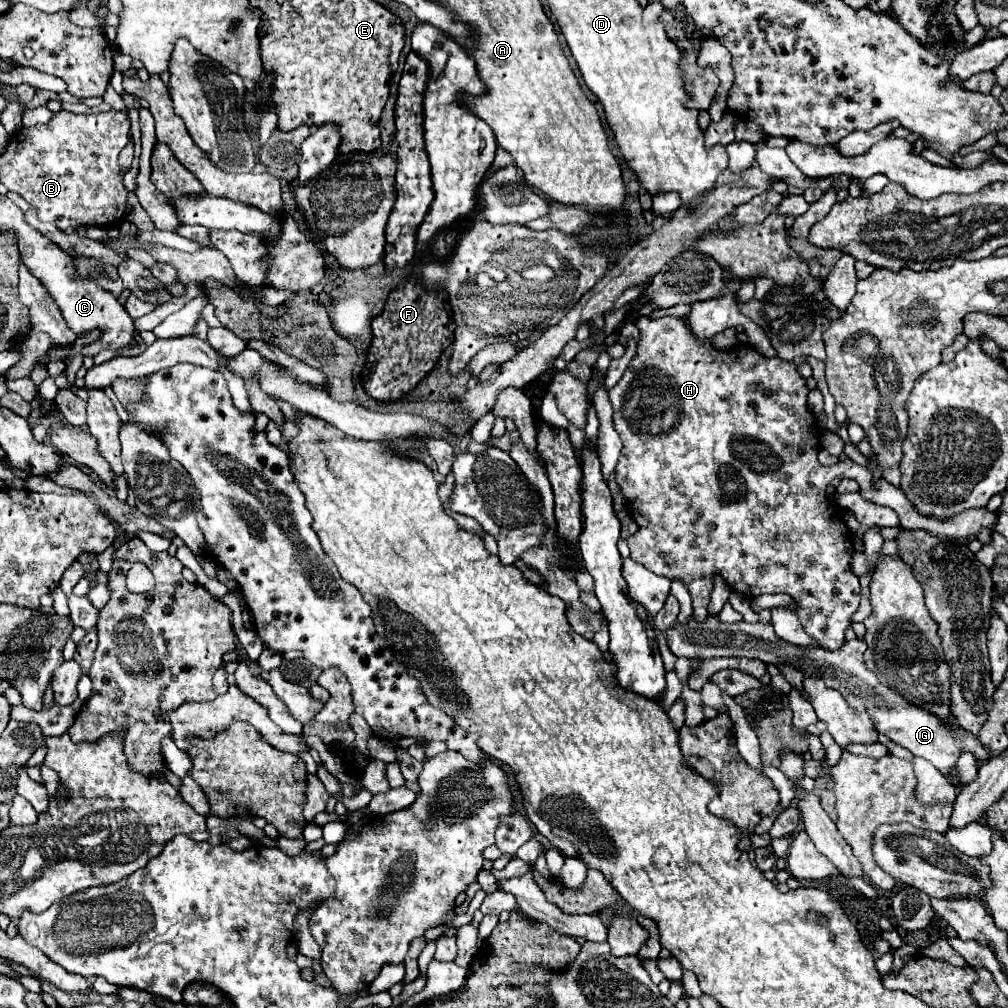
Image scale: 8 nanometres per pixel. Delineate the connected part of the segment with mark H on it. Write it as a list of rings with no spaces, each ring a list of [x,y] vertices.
[[[639,316],[635,320],[635,326],[641,332],[641,338],[637,342],[637,354],[633,356],[633,360],[629,362],[623,378],[609,390],[609,398],[613,404],[613,426],[617,430],[617,434],[623,440],[623,450],[619,456],[619,464],[615,468],[617,474],[617,484],[621,486],[621,492],[627,500],[627,508],[629,514],[635,518],[639,530],[627,538],[629,550],[631,550],[631,558],[639,564],[643,564],[647,570],[665,576],[669,580],[679,580],[681,584],[687,586],[691,600],[693,600],[693,616],[695,620],[705,620],[707,616],[707,604],[709,604],[709,596],[715,584],[715,578],[721,576],[729,588],[733,588],[737,594],[745,596],[745,598],[757,598],[765,592],[769,594],[789,594],[797,608],[797,616],[805,628],[805,632],[815,638],[821,646],[825,646],[827,650],[837,650],[843,646],[845,638],[845,630],[851,626],[851,616],[853,612],[859,608],[859,598],[861,598],[861,588],[859,588],[859,580],[851,570],[851,556],[853,556],[853,542],[851,542],[851,534],[847,532],[847,526],[843,524],[843,516],[837,510],[837,506],[833,504],[833,500],[827,498],[827,486],[831,484],[833,478],[853,478],[860,486],[862,497],[875,504],[881,506],[889,506],[899,514],[899,522],[903,528],[923,528],[935,536],[941,538],[953,538],[953,540],[967,540],[977,536],[983,528],[993,530],[995,524],[995,512],[989,512],[987,508],[975,508],[975,510],[965,510],[963,514],[957,514],[955,518],[947,522],[941,520],[933,520],[933,518],[925,518],[921,516],[917,510],[913,510],[913,506],[909,504],[909,500],[903,496],[903,492],[897,486],[891,486],[887,480],[881,478],[873,481],[873,474],[855,464],[853,460],[845,458],[835,466],[821,466],[817,460],[817,452],[819,452],[819,422],[817,418],[809,412],[807,406],[807,386],[805,380],[799,376],[797,366],[793,362],[783,362],[779,358],[767,358],[763,354],[759,354],[755,348],[751,346],[739,346],[739,348],[731,348],[731,350],[717,350],[713,348],[713,344],[709,340],[697,340],[695,334],[691,332],[691,328],[687,328],[687,320],[685,318],[649,318],[649,316]]]

